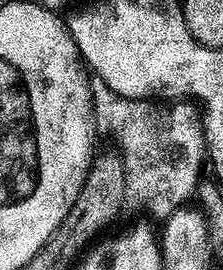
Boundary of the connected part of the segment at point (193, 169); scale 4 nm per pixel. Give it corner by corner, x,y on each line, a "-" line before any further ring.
93,78
89,81
93,95
93,119
98,133
106,132
114,140
116,151
125,168
125,195
128,203
146,208
153,216
164,218
176,208
188,205
194,199
197,185
202,183
201,167
207,164
203,116
193,102
158,102
156,99
132,100
115,94
107,82

